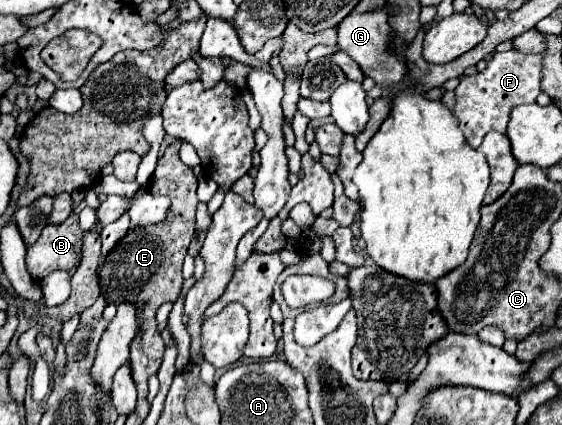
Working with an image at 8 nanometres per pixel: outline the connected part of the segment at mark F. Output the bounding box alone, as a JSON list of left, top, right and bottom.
[452,48,542,148]

